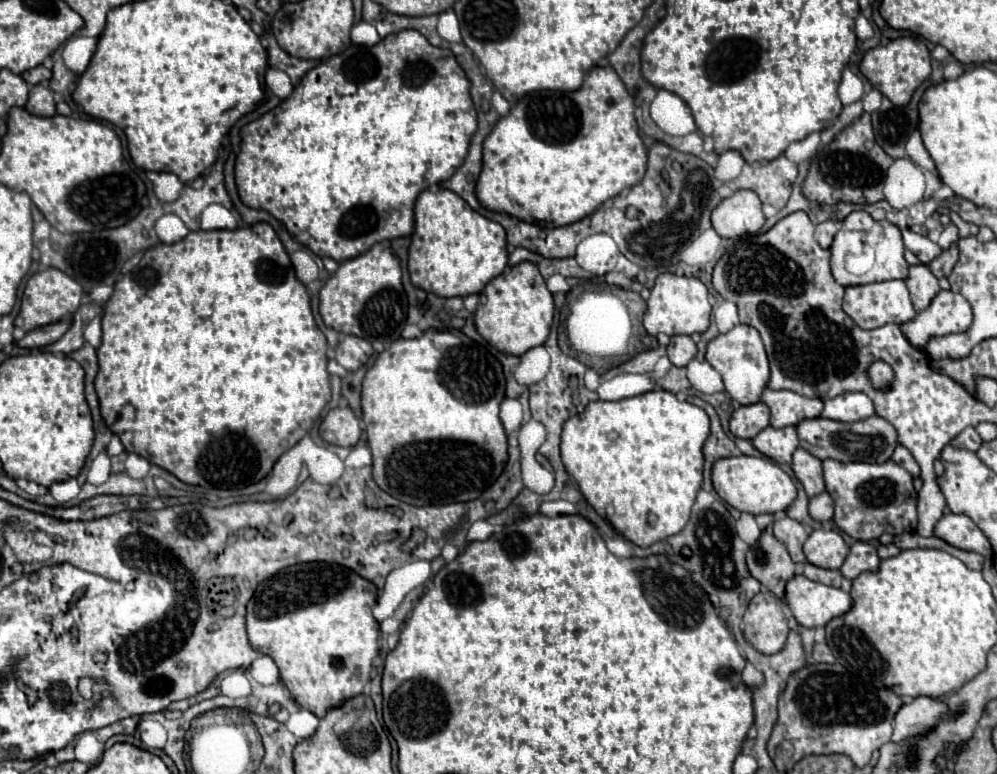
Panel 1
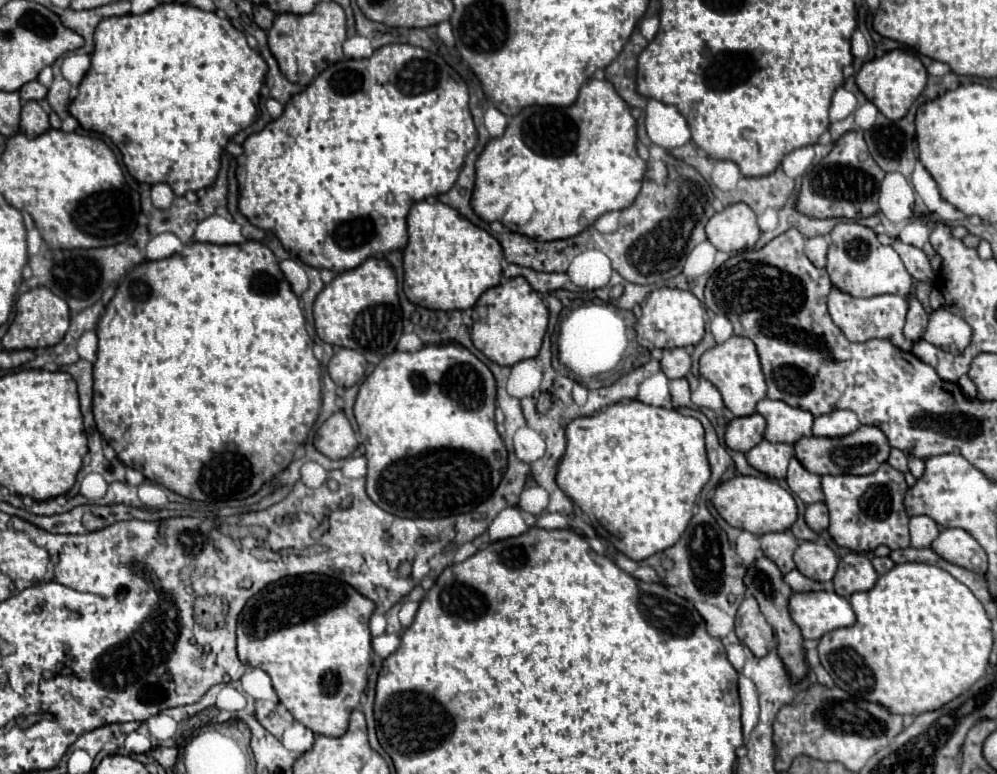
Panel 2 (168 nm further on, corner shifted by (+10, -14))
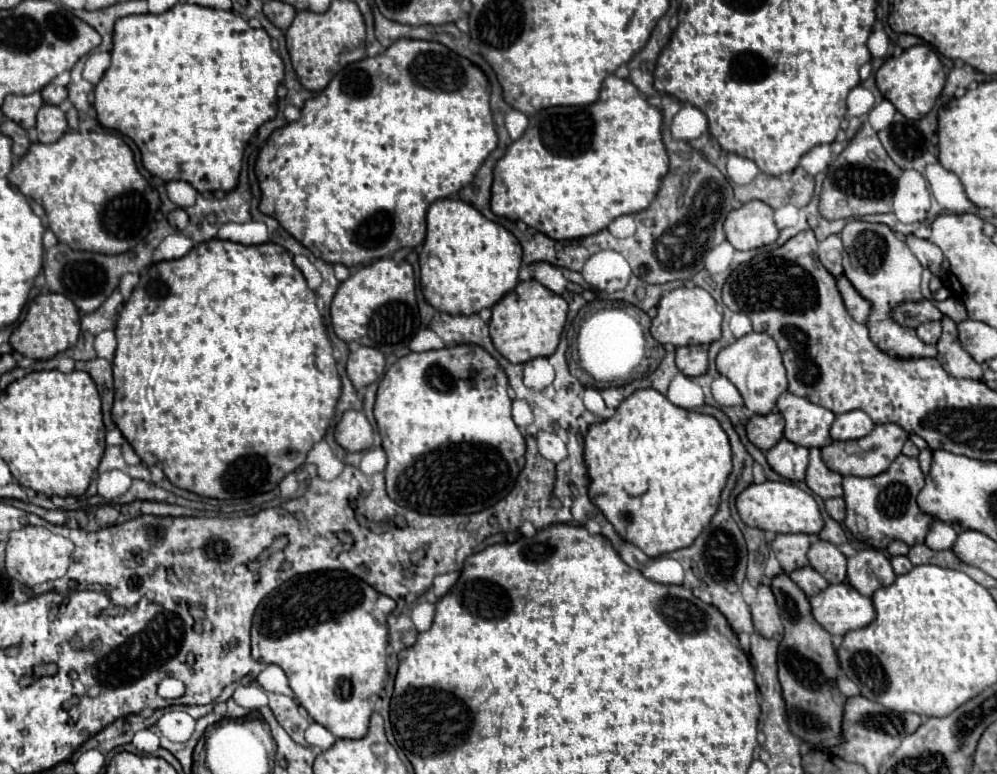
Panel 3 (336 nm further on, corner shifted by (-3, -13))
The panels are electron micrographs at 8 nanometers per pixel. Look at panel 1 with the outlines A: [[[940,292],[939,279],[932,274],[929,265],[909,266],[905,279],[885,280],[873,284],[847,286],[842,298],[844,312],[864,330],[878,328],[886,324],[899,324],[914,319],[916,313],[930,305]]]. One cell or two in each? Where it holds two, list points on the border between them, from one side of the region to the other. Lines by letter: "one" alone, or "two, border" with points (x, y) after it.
A: two, border (904, 279), (903, 282), (916, 312)

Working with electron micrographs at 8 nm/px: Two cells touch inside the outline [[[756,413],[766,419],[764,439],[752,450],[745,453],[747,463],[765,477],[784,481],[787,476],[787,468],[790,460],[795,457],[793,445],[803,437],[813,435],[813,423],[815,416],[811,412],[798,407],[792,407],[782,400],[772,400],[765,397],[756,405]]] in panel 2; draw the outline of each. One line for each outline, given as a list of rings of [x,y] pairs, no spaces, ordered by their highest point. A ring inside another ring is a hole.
[[[765,397],[756,405],[756,413],[766,419],[764,439],[768,442],[794,445],[800,438],[813,435],[815,416],[782,400]]]
[[[763,439],[745,453],[747,463],[765,477],[784,481],[790,460],[795,457],[793,445],[772,443]]]

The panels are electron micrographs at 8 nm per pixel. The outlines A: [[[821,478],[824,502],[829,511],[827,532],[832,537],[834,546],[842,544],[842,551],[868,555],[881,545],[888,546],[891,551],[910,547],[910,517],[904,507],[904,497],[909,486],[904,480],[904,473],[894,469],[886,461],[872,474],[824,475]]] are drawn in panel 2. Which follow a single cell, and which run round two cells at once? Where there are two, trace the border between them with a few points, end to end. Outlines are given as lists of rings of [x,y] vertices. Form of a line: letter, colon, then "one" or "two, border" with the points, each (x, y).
A: one

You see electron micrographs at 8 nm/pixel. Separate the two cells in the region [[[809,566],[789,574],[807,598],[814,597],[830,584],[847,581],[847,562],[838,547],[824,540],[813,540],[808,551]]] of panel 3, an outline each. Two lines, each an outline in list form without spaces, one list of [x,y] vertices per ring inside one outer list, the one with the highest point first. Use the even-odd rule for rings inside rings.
[[[813,540],[808,551],[809,566],[823,575],[830,584],[847,581],[847,562],[838,547],[824,540]]]
[[[811,566],[795,569],[795,571],[789,574],[789,577],[803,590],[807,598],[814,597],[816,593],[823,591],[823,589],[830,585],[827,579],[825,579],[823,575],[817,573]]]

